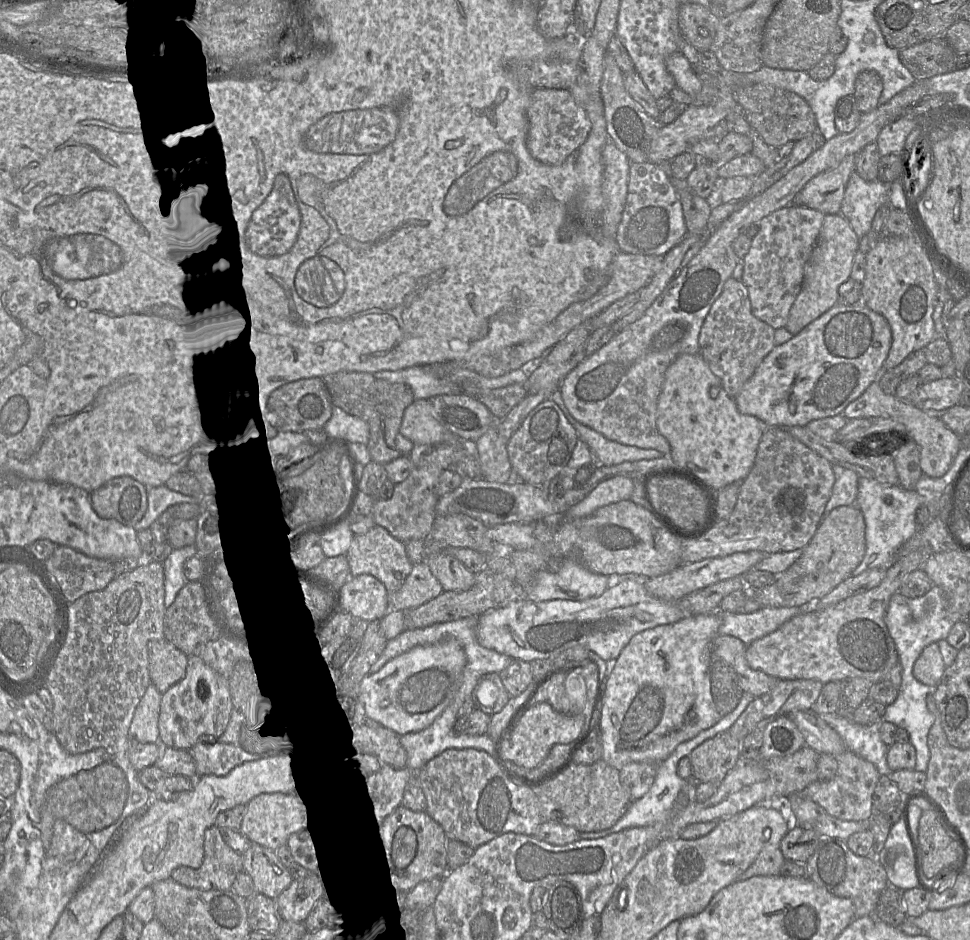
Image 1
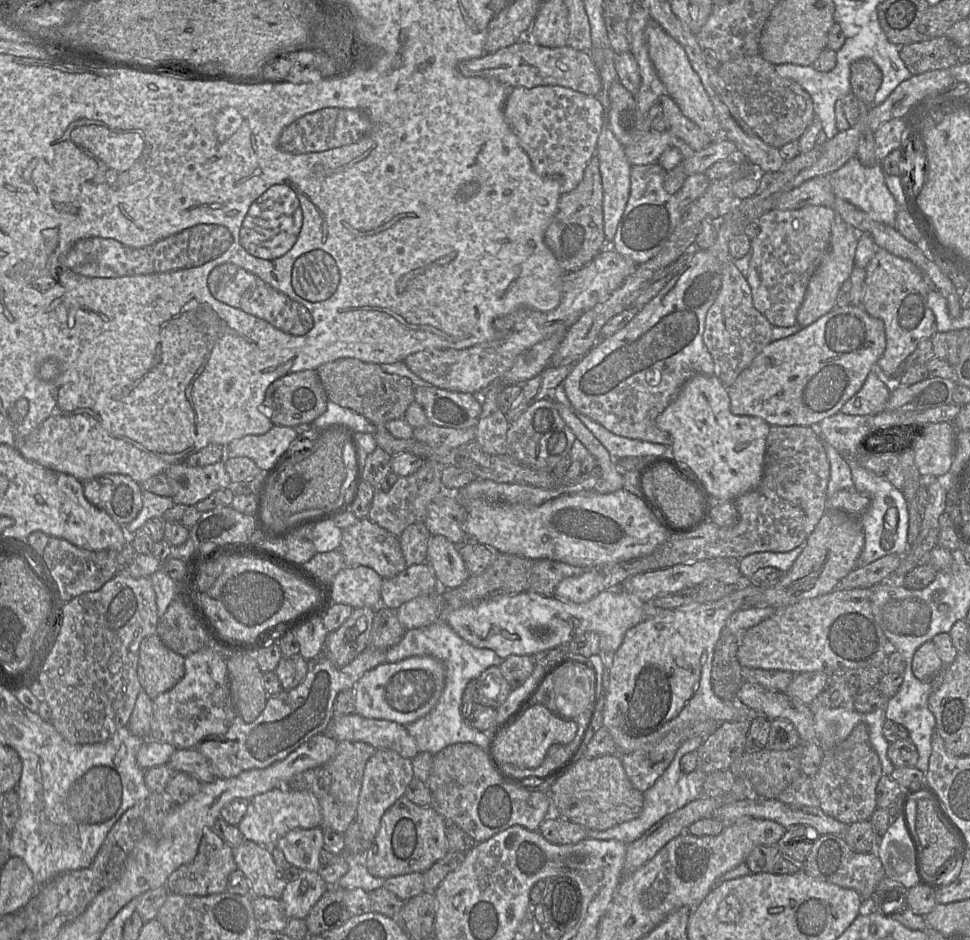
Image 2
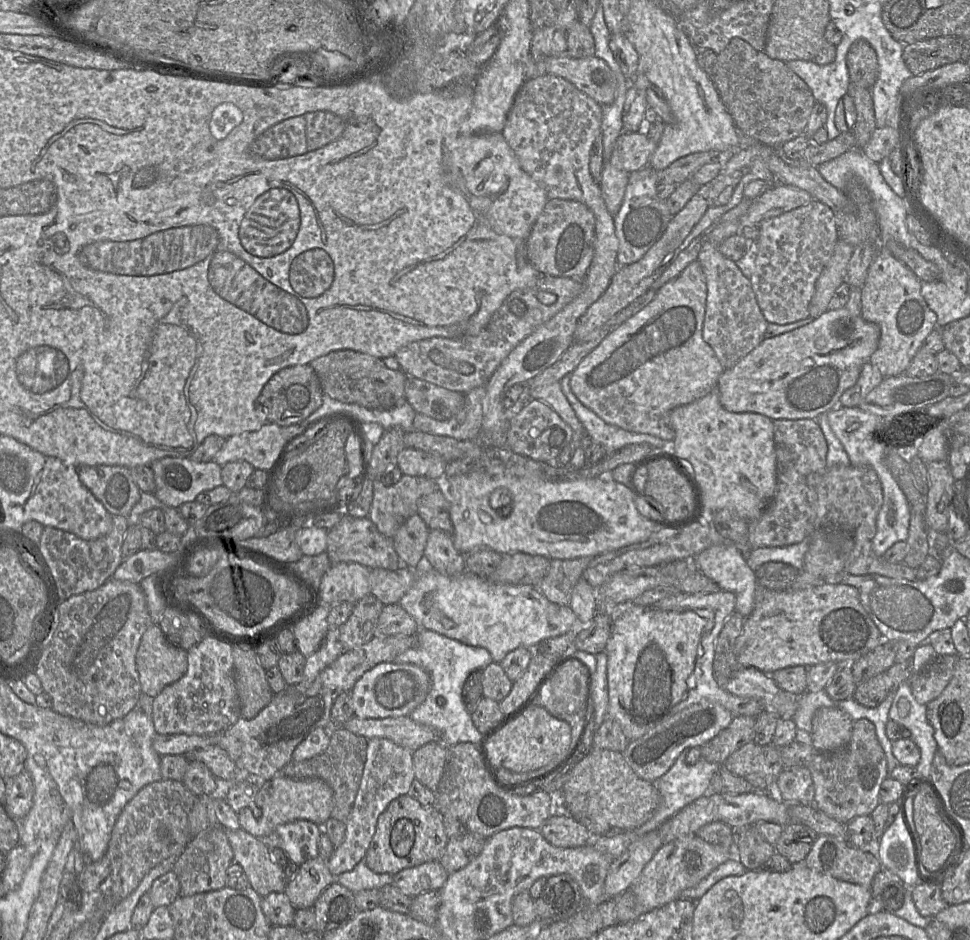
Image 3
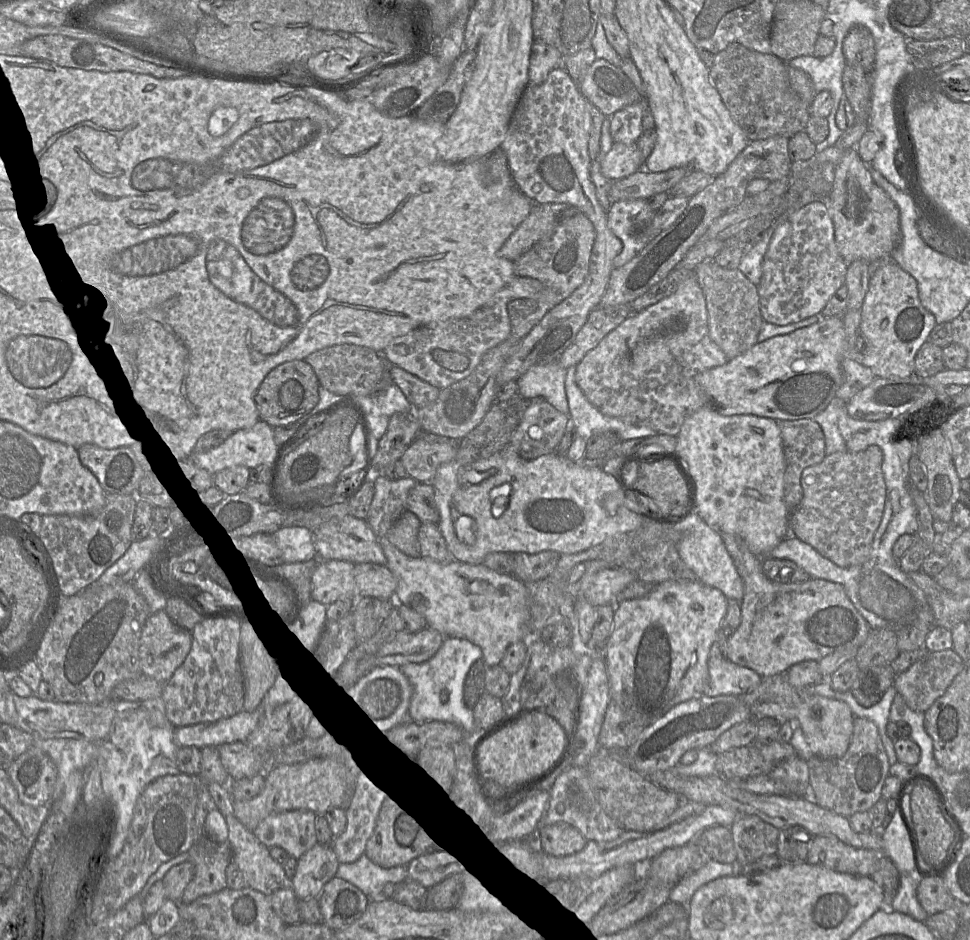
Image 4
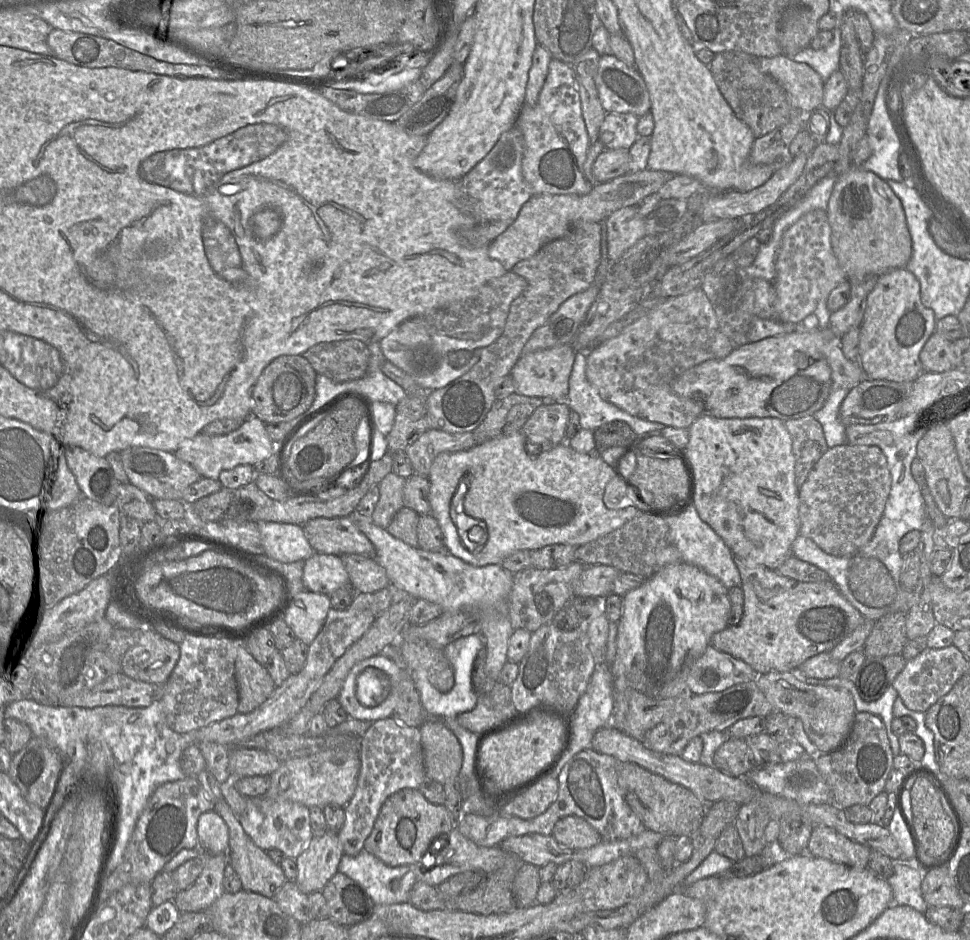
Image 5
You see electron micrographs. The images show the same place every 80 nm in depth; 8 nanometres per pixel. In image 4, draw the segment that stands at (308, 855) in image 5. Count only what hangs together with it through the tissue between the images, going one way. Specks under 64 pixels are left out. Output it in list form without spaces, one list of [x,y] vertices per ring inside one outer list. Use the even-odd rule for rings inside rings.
[[[317,843],[297,860],[295,875],[288,885],[299,901],[318,898],[324,885],[335,876],[338,865],[331,845]]]

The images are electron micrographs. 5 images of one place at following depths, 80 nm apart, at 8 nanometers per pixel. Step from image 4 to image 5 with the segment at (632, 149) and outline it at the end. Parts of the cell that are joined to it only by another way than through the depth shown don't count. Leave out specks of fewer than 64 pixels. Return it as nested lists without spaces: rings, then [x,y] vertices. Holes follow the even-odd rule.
[[[629,149],[604,150],[592,166],[594,184],[602,184],[629,172]]]

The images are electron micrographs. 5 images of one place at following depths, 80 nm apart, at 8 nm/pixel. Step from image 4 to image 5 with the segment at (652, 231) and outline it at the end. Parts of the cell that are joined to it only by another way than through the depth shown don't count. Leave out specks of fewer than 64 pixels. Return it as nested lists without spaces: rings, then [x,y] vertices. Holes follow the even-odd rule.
[[[635,206],[616,210],[606,218],[604,225],[611,263],[619,261],[630,247],[647,235],[645,218],[638,214]]]

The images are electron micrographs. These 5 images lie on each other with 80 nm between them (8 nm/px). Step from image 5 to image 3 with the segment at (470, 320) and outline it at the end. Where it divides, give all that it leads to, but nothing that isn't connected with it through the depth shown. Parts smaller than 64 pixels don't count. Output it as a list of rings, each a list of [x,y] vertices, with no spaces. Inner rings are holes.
[[[541,276],[539,277],[535,288],[518,289],[510,293],[500,308],[493,314],[488,325],[478,335],[452,339],[432,337],[418,340],[399,349],[394,357],[397,359],[401,371],[407,376],[413,376],[450,391],[466,394],[476,387],[486,386],[494,372],[511,351],[537,327],[549,321],[576,298],[582,288],[583,280],[556,276]],[[538,291],[552,293],[557,299],[553,304],[545,305],[539,301],[537,297]]]

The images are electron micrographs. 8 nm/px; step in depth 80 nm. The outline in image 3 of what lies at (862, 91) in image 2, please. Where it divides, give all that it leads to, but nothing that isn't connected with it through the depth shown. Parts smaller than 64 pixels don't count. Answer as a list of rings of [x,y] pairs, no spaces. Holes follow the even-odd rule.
[[[865,40],[853,42],[846,55],[850,82],[871,89],[878,76],[877,55]]]

